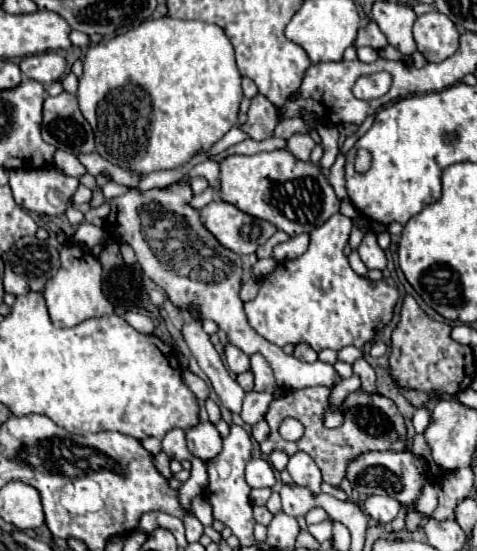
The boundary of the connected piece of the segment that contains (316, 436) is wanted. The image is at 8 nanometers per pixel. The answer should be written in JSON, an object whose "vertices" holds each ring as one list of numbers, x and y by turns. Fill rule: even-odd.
{"vertices":[[309,388,287,390,285,396,275,398,271,402,267,416,265,416,265,420,271,428,271,434,265,442,261,442,263,454,269,456,273,450,281,450,287,456,293,456,295,452,307,452,315,460,315,464,319,466,323,480,337,486,345,478,347,464,353,458,357,458,359,454,365,454,369,450,393,450,393,452,407,450,405,420,401,416,401,412,397,410,397,406,393,404,393,400,389,400,381,394,367,396,359,390,349,394,349,398,343,404,345,424,341,428,335,428,335,430,329,430,329,428,323,426,323,410,325,408,327,408,325,398,309,396],[283,418,297,418,305,426,305,434,297,442,287,442,279,436,279,424,281,424]]}

